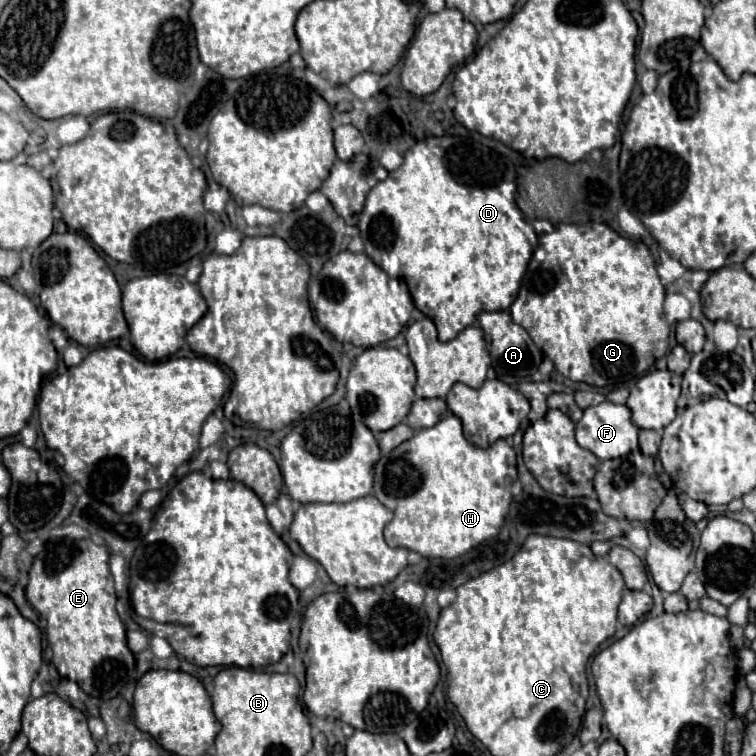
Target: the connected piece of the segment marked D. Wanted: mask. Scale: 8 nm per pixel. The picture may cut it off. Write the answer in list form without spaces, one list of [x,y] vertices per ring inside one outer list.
[[[450,136],[416,142],[404,154],[404,164],[368,192],[358,230],[364,252],[374,264],[386,270],[388,276],[402,278],[408,284],[416,308],[436,324],[440,342],[456,338],[484,310],[508,310],[538,246],[538,234],[516,206],[514,164],[474,138],[470,138],[470,146],[462,146]]]

